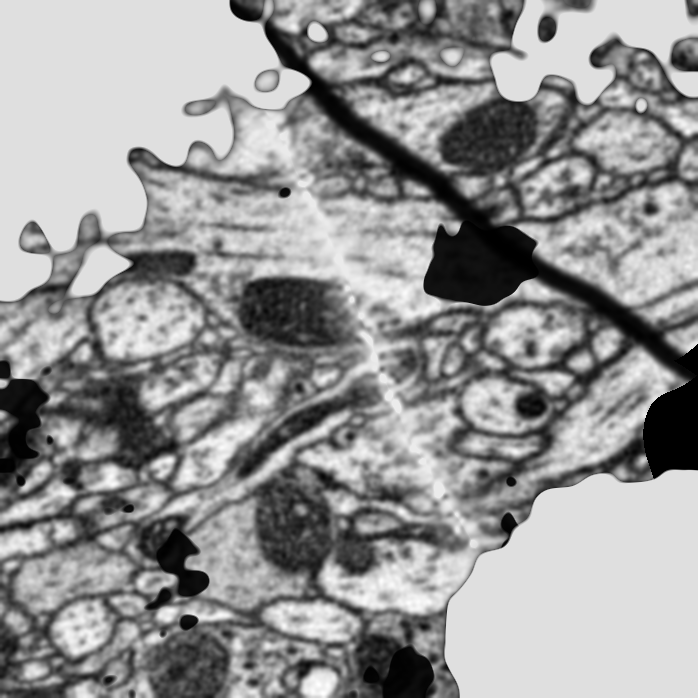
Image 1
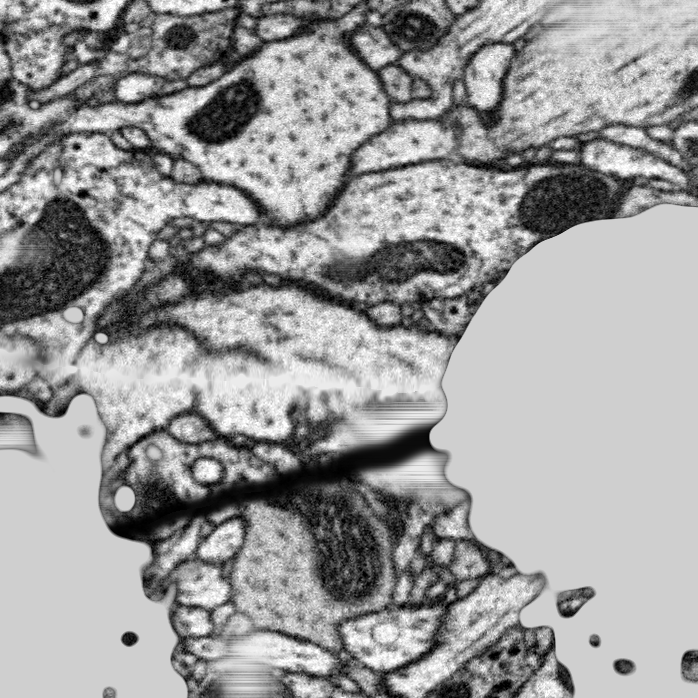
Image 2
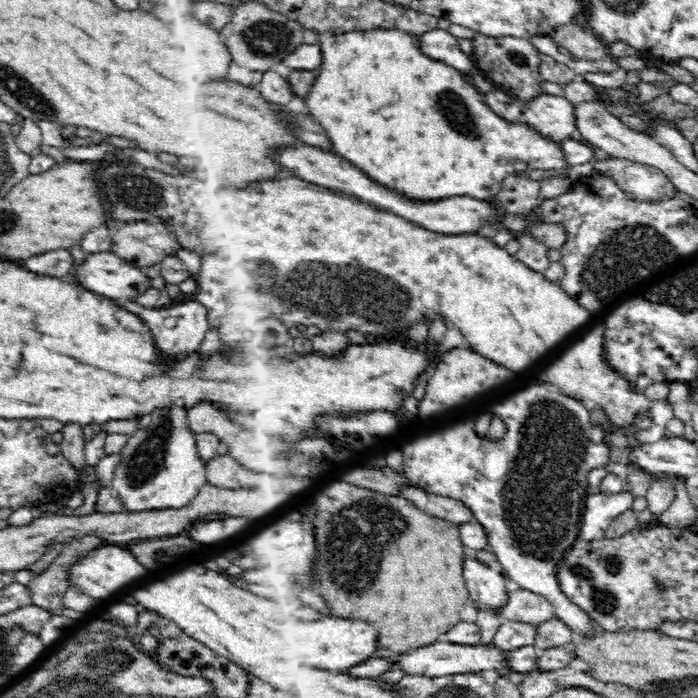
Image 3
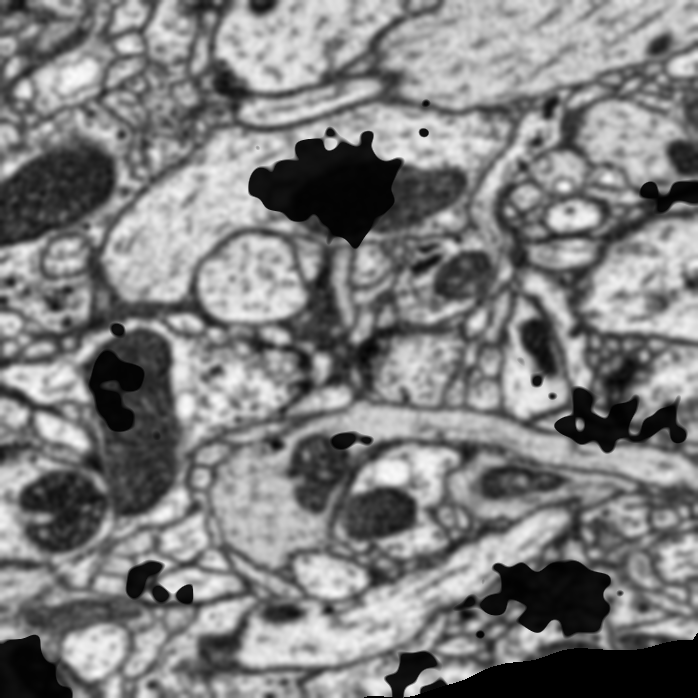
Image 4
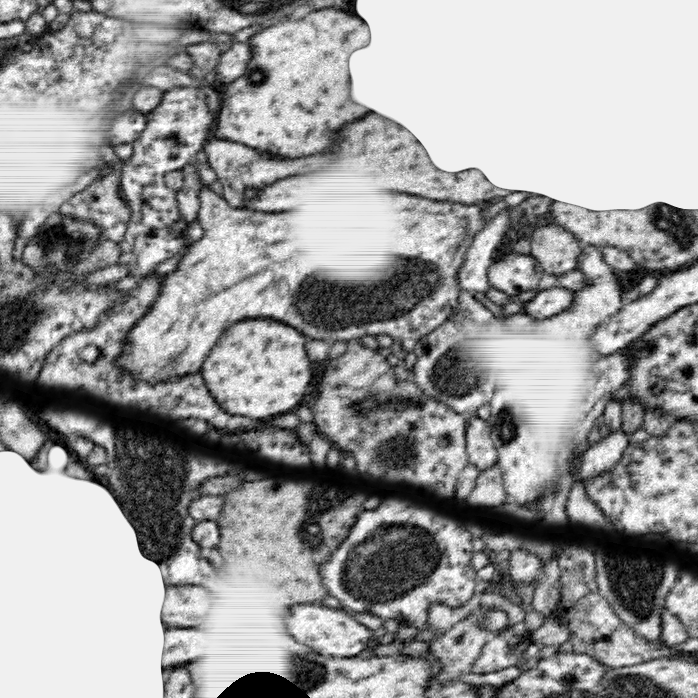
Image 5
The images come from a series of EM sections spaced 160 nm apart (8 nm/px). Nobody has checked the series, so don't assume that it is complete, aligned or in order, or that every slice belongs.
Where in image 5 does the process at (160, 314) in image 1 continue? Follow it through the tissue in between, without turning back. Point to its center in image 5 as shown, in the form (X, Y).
(259, 368)

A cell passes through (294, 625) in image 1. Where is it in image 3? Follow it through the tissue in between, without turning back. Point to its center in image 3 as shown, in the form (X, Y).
(438, 660)

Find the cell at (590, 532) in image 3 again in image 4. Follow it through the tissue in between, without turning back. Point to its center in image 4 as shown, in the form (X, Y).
(48, 426)

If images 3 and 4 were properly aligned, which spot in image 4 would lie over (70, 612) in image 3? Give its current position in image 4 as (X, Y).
(627, 539)

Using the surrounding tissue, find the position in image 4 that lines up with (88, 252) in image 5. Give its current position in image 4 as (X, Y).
(92, 156)

